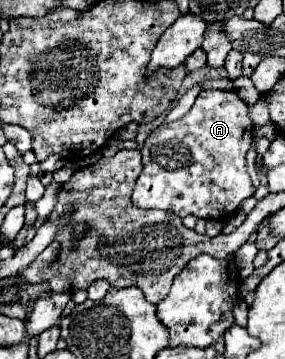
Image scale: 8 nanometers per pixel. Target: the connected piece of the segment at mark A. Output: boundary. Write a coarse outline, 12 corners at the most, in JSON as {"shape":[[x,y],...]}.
{"shape":[[202,91],[142,145],[140,209],[232,215],[254,195],[254,125]]}

